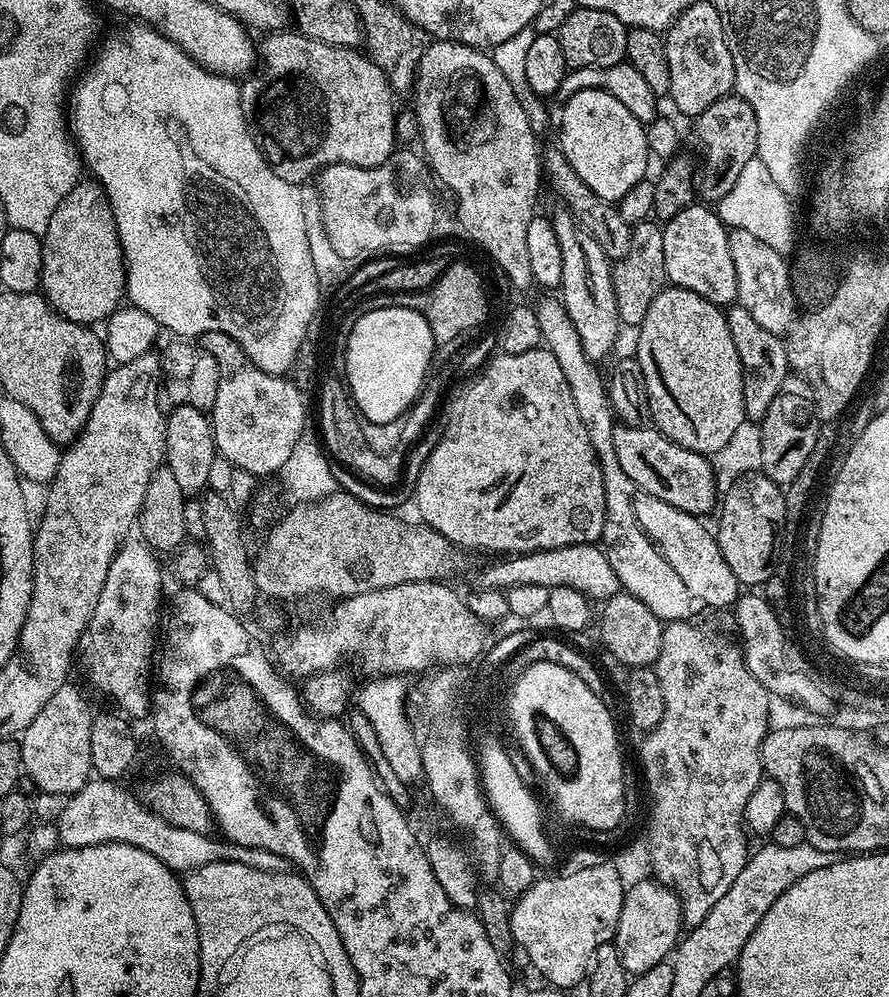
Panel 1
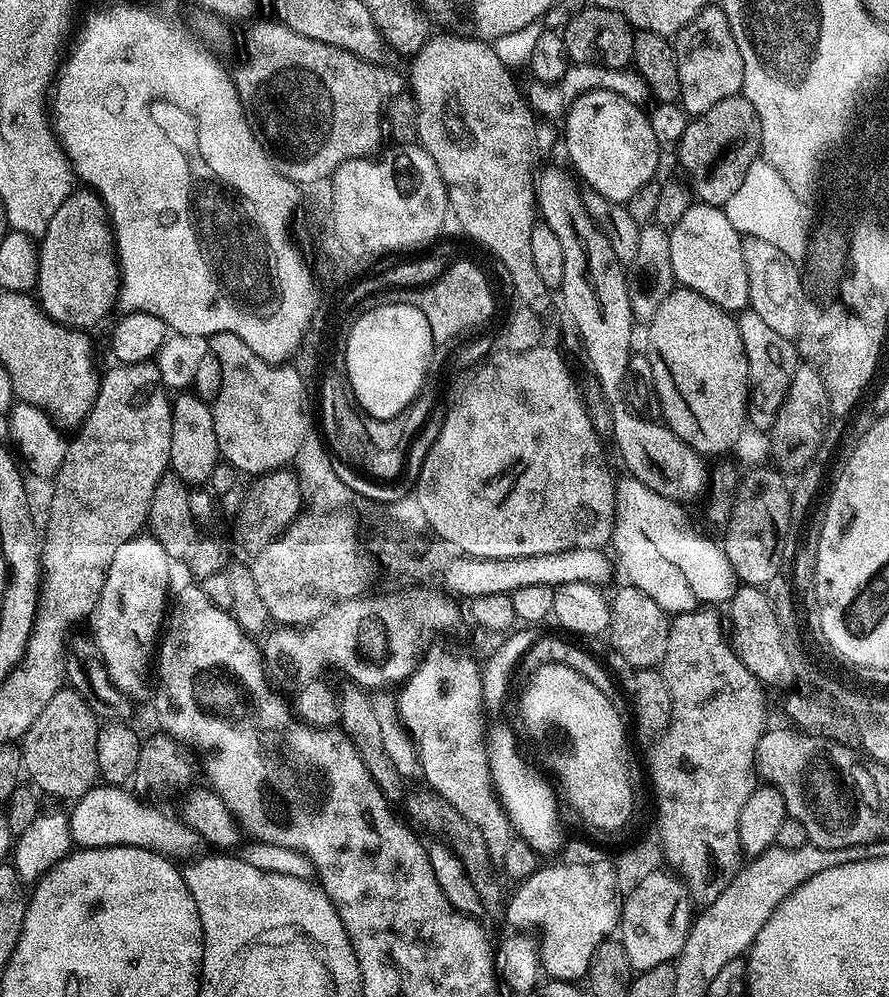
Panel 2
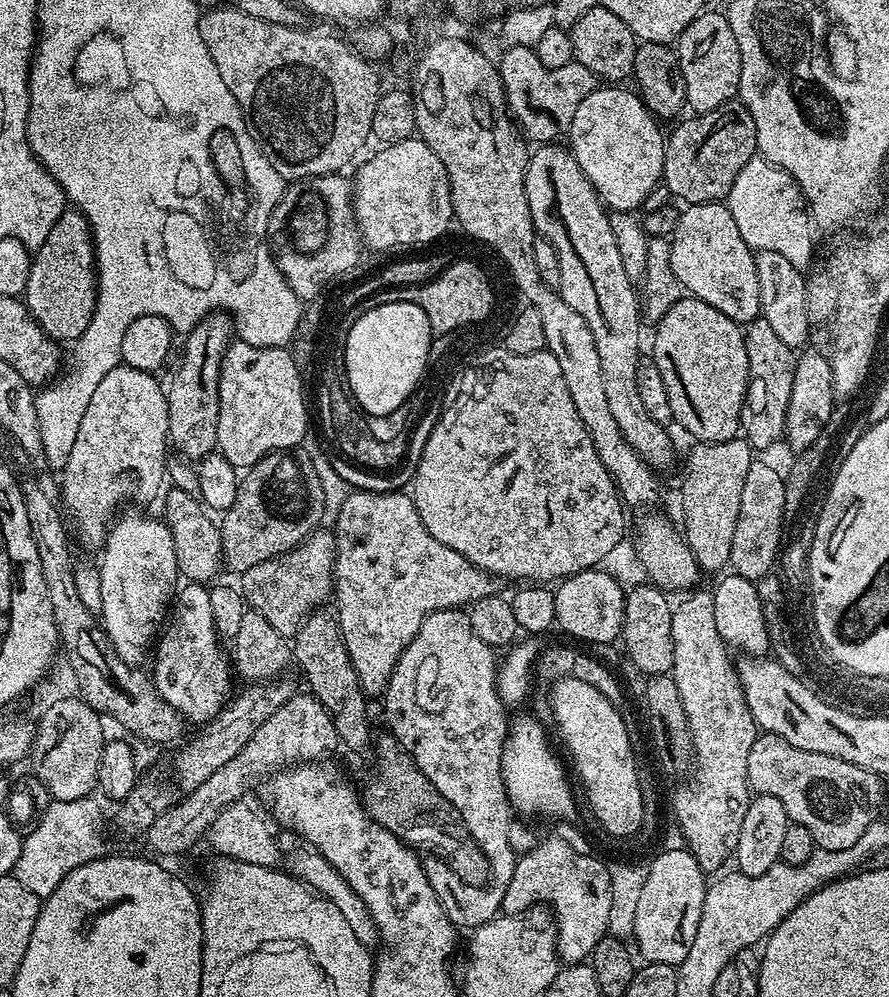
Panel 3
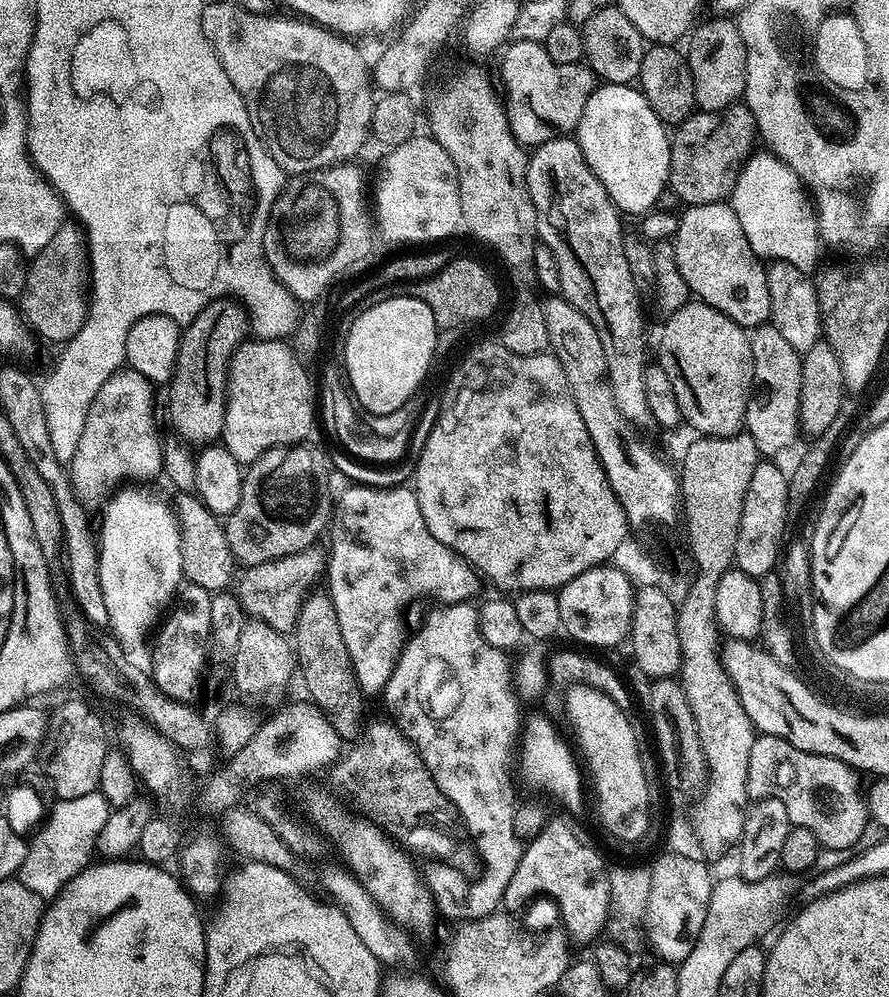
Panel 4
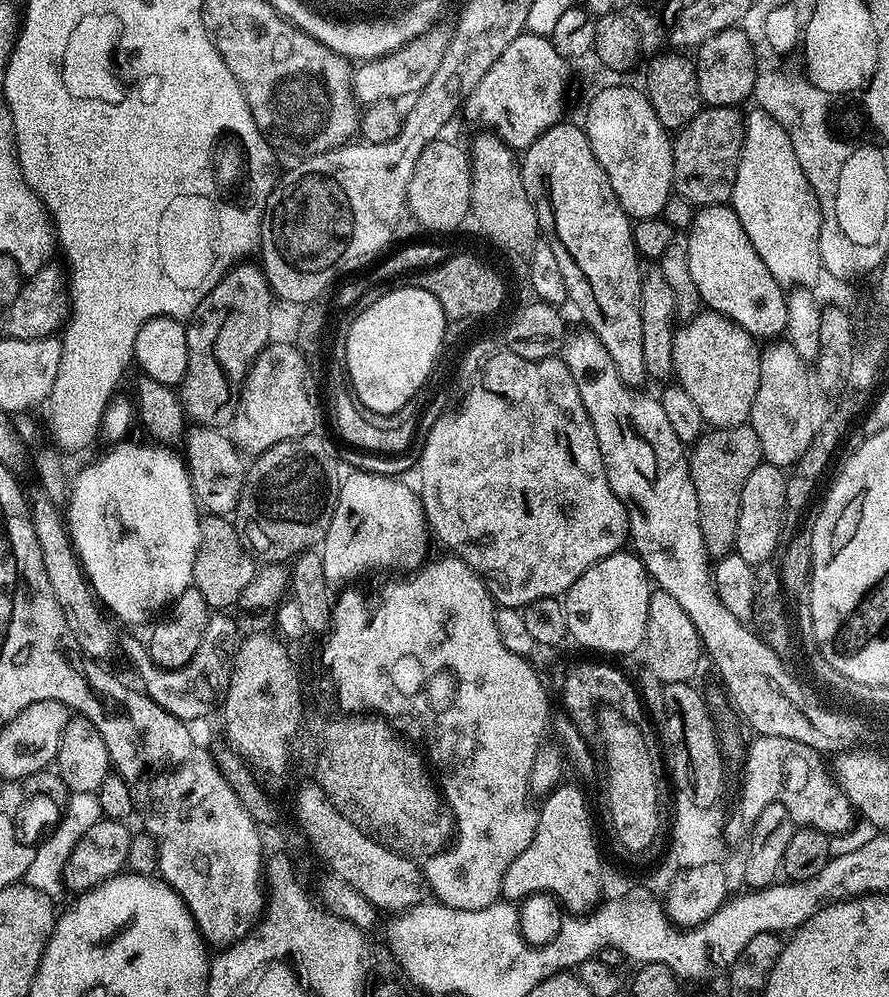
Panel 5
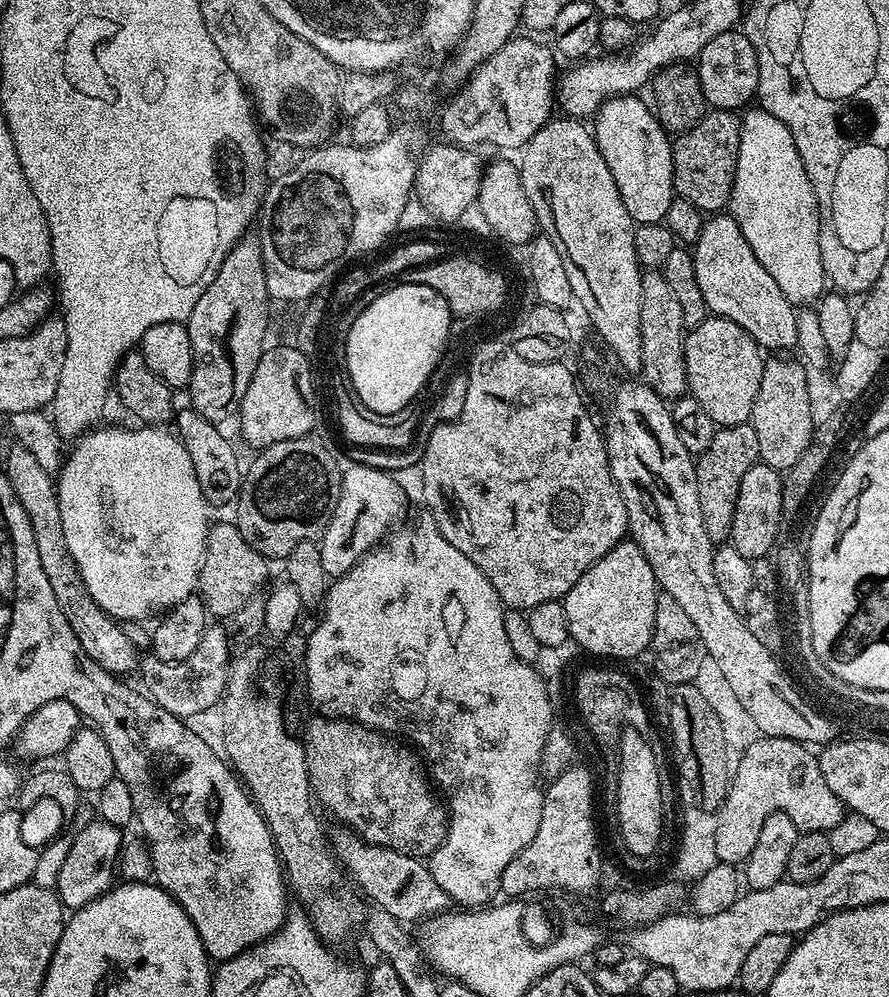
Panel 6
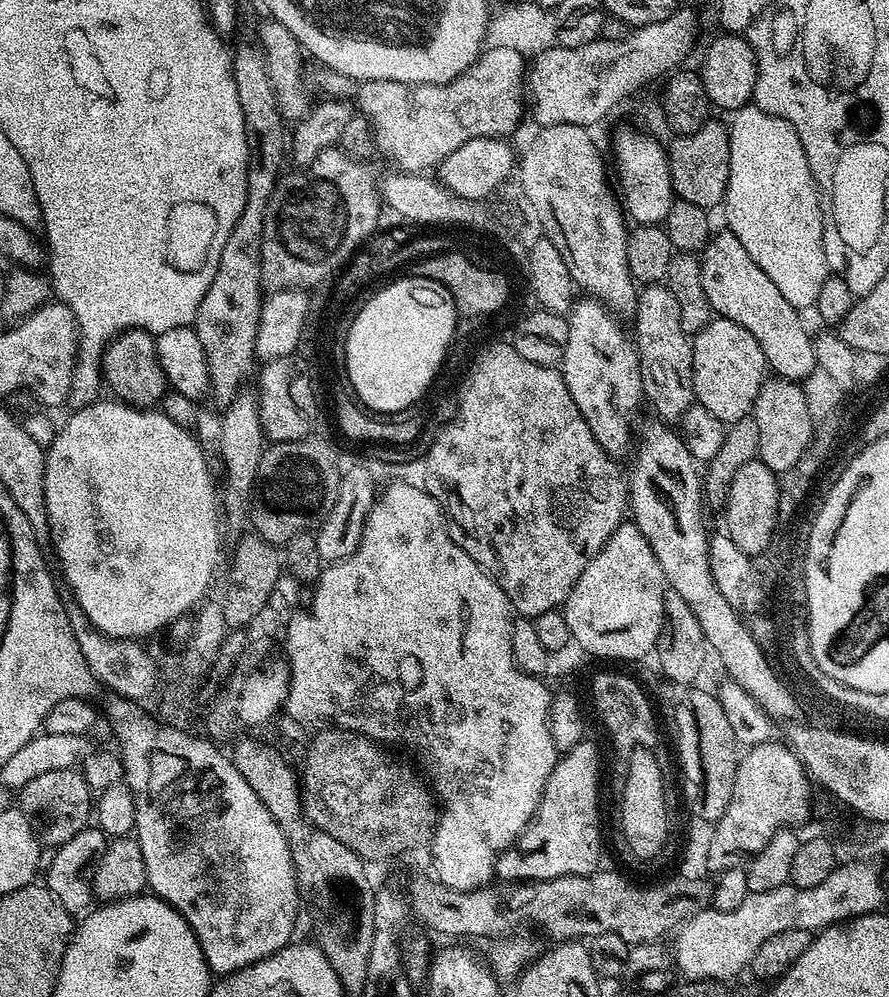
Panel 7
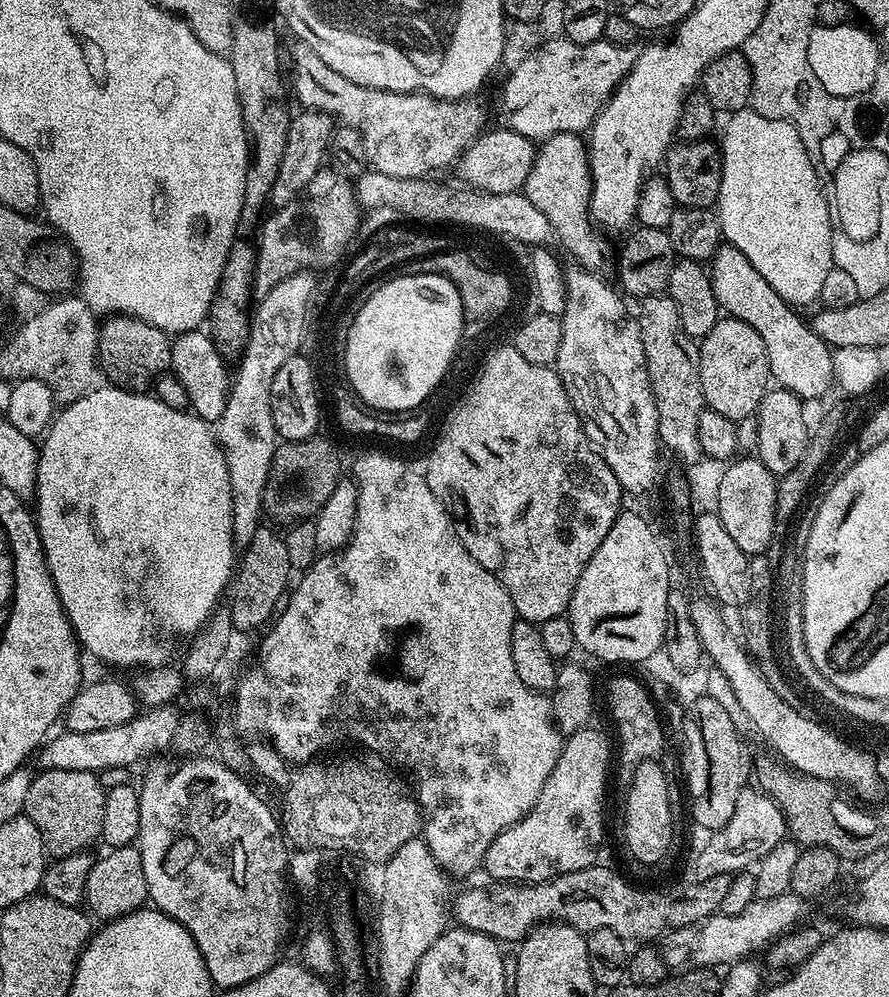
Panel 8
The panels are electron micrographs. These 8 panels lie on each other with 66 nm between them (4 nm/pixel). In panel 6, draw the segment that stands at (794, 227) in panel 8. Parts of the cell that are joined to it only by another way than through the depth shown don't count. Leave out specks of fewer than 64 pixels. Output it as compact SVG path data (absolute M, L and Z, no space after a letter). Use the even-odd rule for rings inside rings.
M759 106L749 107L740 121L740 153L730 214L738 222L742 234L746 234L754 258L766 266L770 278L778 282L778 290L786 294L791 304L808 306L825 295L826 277L820 253L820 204L816 201L814 186L810 186L798 146L794 146L794 134L790 134L774 114Z

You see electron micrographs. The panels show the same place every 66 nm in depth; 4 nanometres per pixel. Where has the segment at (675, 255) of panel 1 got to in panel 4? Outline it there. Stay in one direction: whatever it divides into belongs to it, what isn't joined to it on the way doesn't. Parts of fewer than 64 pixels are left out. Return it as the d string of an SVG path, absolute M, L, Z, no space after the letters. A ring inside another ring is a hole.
M731 203L693 204L683 209L679 217L680 225L674 237L678 270L682 270L682 278L686 278L689 293L699 303L714 306L726 318L738 322L744 329L751 330L769 323L772 315L768 270L765 261L754 254L750 242L746 242L746 234L742 234L742 222L738 222L738 214L734 214Z

